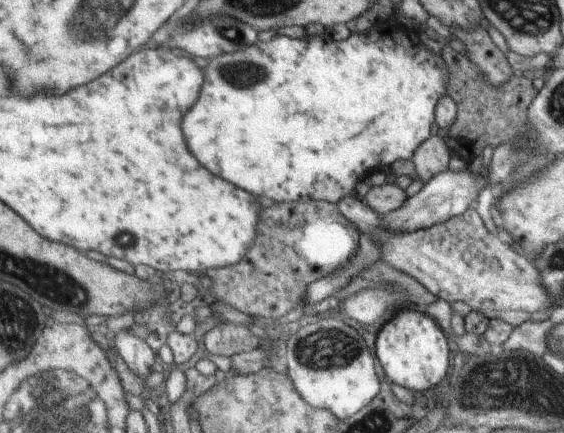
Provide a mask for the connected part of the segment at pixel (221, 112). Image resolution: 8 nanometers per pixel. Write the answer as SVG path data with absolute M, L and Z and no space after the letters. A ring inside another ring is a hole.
M388 21L363 33L350 32L350 35L340 40L333 39L327 30L322 30L315 37L302 35L291 38L276 34L269 41L257 40L256 45L213 57L203 71L204 75L208 75L208 83L204 83L204 95L200 95L200 103L196 103L196 107L192 107L188 115L184 115L184 135L188 135L188 151L192 151L192 155L196 155L196 159L200 159L200 163L204 163L204 167L208 167L212 175L220 175L220 179L236 183L236 187L250 195L292 203L312 200L336 203L353 195L356 183L362 181L370 171L376 171L378 167L390 165L400 159L410 160L412 153L415 153L416 143L420 145L430 135L432 109L436 109L446 95L445 84L448 79L441 53L429 51L408 27Z

